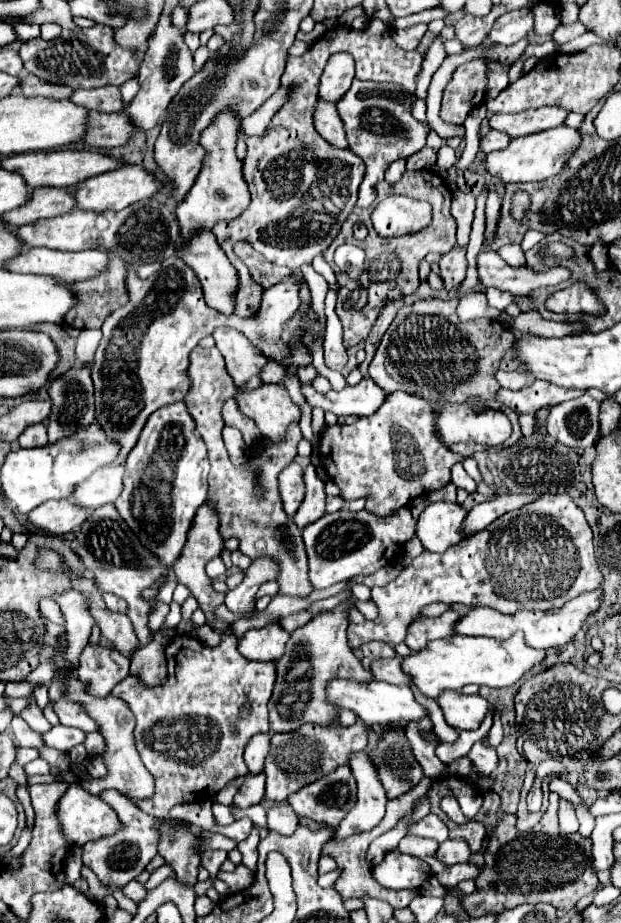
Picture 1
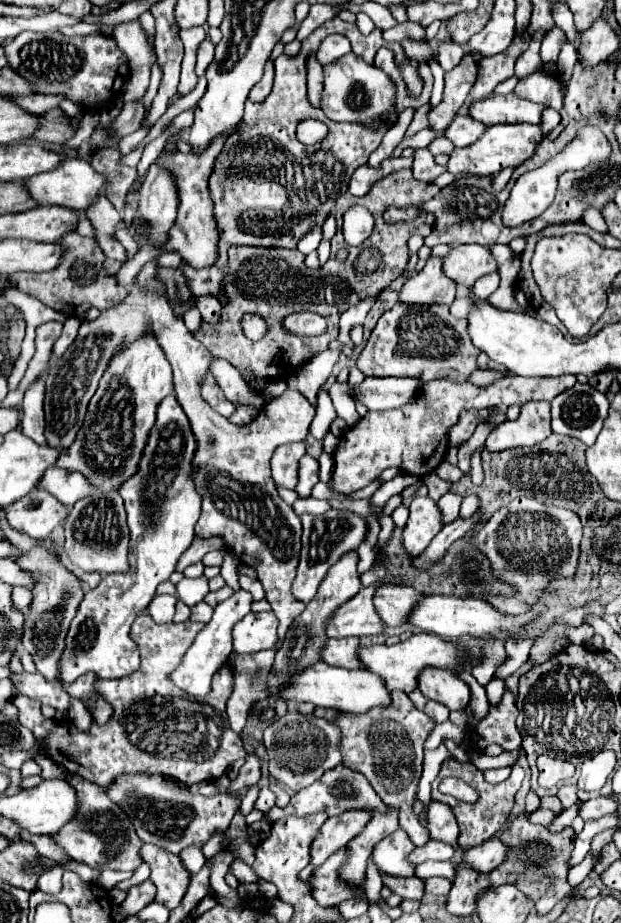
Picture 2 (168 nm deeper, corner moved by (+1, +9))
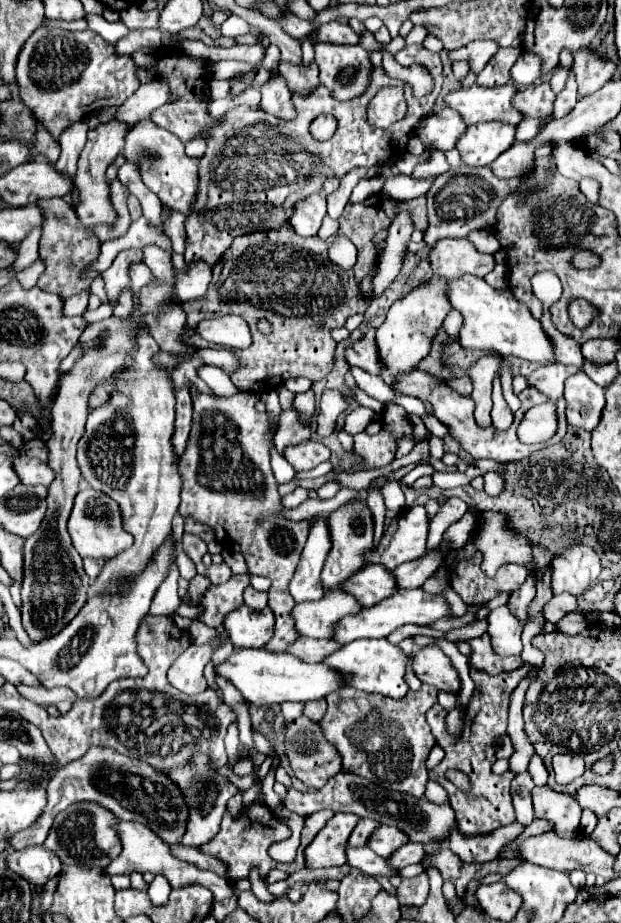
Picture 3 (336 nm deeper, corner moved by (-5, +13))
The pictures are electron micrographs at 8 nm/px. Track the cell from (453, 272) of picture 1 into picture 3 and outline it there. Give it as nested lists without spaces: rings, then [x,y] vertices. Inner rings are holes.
[[[432,277],[428,283],[422,283],[420,287],[414,287],[410,293],[400,297],[392,303],[386,321],[376,329],[376,343],[380,351],[380,359],[384,363],[384,371],[380,377],[392,385],[398,373],[406,373],[416,369],[418,361],[424,359],[430,351],[430,343],[436,335],[436,331],[442,327],[444,317],[452,307],[448,307],[448,295],[444,295],[444,279]]]

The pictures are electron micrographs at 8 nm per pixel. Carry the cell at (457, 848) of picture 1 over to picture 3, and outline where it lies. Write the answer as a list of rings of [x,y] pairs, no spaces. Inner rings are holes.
[[[406,843],[392,855],[392,859],[388,859],[388,863],[394,869],[402,869],[410,863],[422,863],[424,855],[426,855],[426,847],[422,843]]]

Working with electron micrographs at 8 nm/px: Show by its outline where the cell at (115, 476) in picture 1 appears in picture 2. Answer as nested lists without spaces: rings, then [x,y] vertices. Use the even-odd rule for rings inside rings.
[[[48,467],[46,473],[42,475],[38,487],[52,493],[66,507],[72,507],[72,503],[76,503],[78,499],[84,499],[92,491],[92,487],[90,487],[90,483],[86,483],[84,475],[78,475],[78,473],[72,473],[66,469],[58,469],[58,467]]]

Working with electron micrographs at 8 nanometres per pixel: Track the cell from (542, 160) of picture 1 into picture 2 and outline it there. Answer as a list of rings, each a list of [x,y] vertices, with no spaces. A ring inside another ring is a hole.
[[[528,123],[490,125],[472,145],[468,145],[464,149],[454,149],[446,169],[454,175],[462,175],[462,173],[466,173],[466,175],[496,175],[504,167],[514,167],[514,165],[520,165],[526,159],[530,159],[534,155],[536,145],[540,143],[540,139],[542,139],[540,125],[528,125]]]

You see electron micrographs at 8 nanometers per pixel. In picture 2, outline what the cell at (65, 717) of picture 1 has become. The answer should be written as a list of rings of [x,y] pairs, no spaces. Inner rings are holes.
[[[12,673],[10,681],[16,687],[16,693],[26,695],[30,699],[36,699],[44,705],[50,705],[62,713],[66,713],[70,695],[56,683],[46,681],[40,673]]]

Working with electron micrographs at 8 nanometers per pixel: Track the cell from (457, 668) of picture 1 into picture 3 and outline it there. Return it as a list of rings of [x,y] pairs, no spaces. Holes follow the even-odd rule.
[[[360,639],[344,645],[336,653],[332,653],[328,659],[324,659],[326,665],[340,673],[350,673],[352,681],[350,685],[364,693],[380,693],[386,697],[404,697],[408,693],[408,683],[404,681],[404,673],[408,669],[410,657],[398,647],[392,645],[388,639]]]

